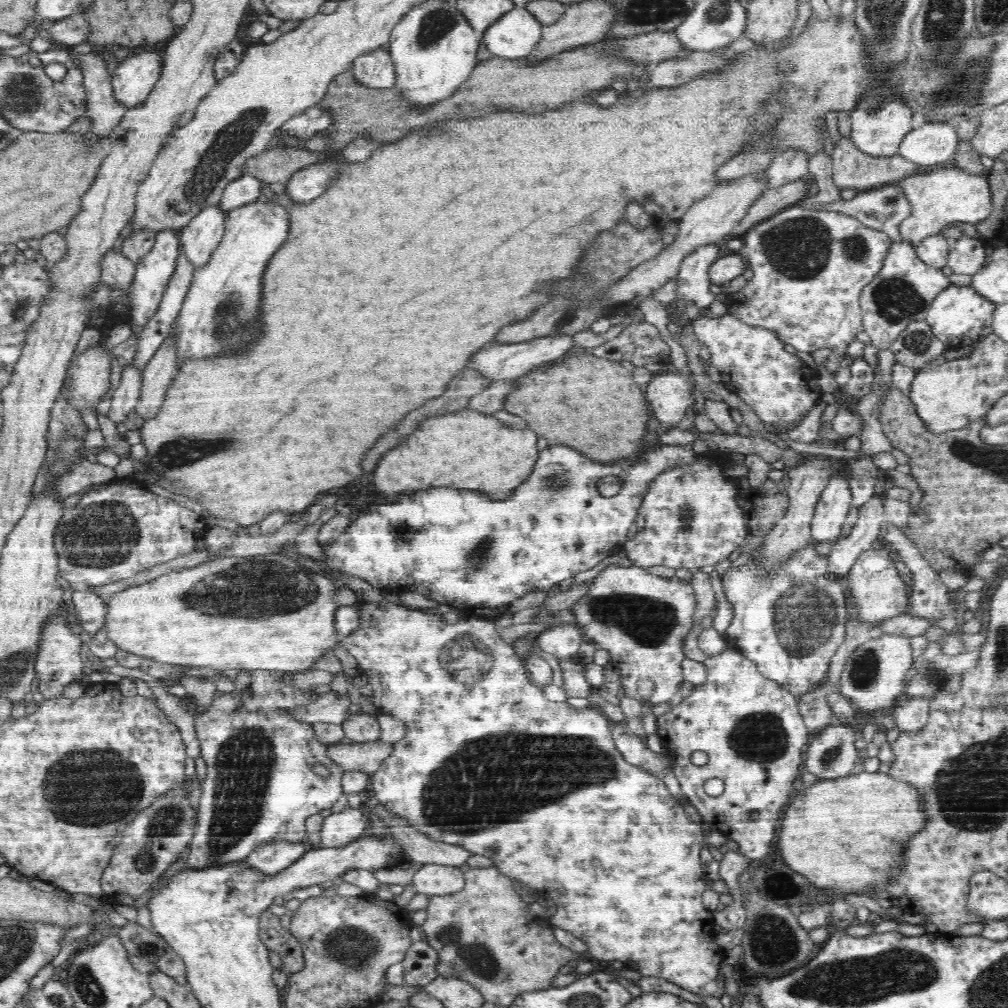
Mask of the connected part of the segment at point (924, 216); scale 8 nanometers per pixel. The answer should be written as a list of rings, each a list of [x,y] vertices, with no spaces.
[[[948,165],[946,168],[934,168],[925,174],[917,174],[898,181],[900,191],[912,205],[912,214],[900,226],[903,240],[918,246],[924,238],[939,235],[953,222],[967,222],[978,225],[994,213],[992,191],[987,176],[975,176],[960,168]]]

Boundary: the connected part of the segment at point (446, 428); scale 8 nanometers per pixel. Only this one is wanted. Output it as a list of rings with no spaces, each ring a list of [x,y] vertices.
[[[472,409],[426,418],[418,424],[418,430],[412,432],[404,444],[398,448],[392,448],[388,454],[382,456],[380,464],[376,464],[374,470],[374,486],[386,494],[390,502],[398,500],[402,492],[408,490],[424,490],[424,488],[438,488],[438,486],[450,486],[450,488],[464,488],[464,490],[478,490],[484,492],[488,498],[502,500],[504,496],[510,496],[516,486],[520,486],[528,474],[532,472],[538,458],[536,448],[536,434],[530,430],[518,430],[504,426],[492,415],[480,414]]]

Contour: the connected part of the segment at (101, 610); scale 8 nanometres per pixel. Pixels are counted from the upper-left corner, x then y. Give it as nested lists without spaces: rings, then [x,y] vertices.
[[[87,590],[74,592],[73,602],[80,629],[86,630],[91,638],[101,632],[108,610],[106,601],[100,599],[94,590]]]

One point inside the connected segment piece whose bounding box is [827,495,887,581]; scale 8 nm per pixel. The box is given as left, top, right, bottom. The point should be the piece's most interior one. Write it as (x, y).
(844, 552)

